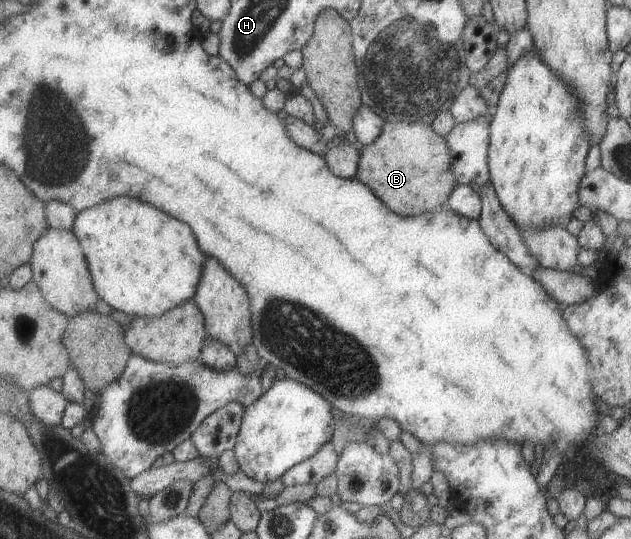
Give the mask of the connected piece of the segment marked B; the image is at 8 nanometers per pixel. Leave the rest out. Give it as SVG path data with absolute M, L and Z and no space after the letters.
M384 121L376 140L360 148L355 177L394 214L418 216L444 207L456 186L450 163L446 140L429 124Z

